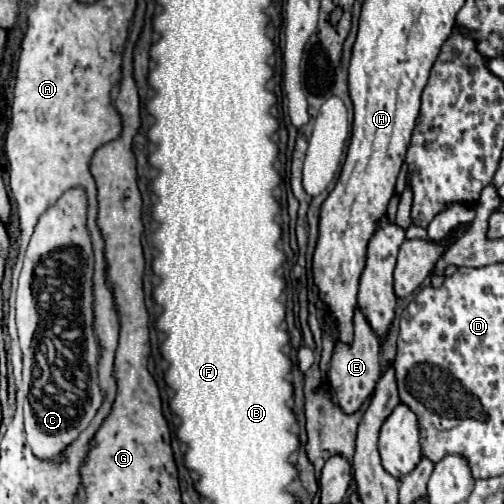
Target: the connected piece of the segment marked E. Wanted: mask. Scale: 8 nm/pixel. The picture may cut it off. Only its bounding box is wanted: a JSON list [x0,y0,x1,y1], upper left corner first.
[328,307,382,413]

